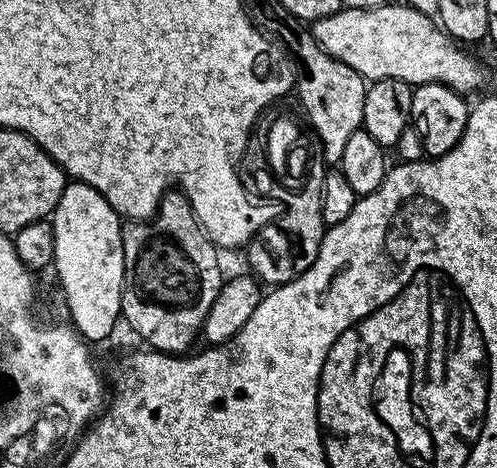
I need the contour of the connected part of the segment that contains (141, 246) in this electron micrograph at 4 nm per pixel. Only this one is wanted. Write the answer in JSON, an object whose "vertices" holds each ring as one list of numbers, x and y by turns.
{"vertices":[[168,190,161,198,161,202,157,206,157,210,145,220,136,220,127,222,122,225,123,229,123,310,122,319,127,320,127,324,144,340,144,345,150,346,156,352,165,352,168,354,183,354,188,351,187,348,196,339,200,339,203,331,203,323,209,314,209,310,213,306,213,302,217,298,217,294,223,288,225,283,225,275,223,276,223,268,219,265,220,249,214,244,203,227,199,224,199,219,193,214,193,210,189,206,186,196,179,190]]}

